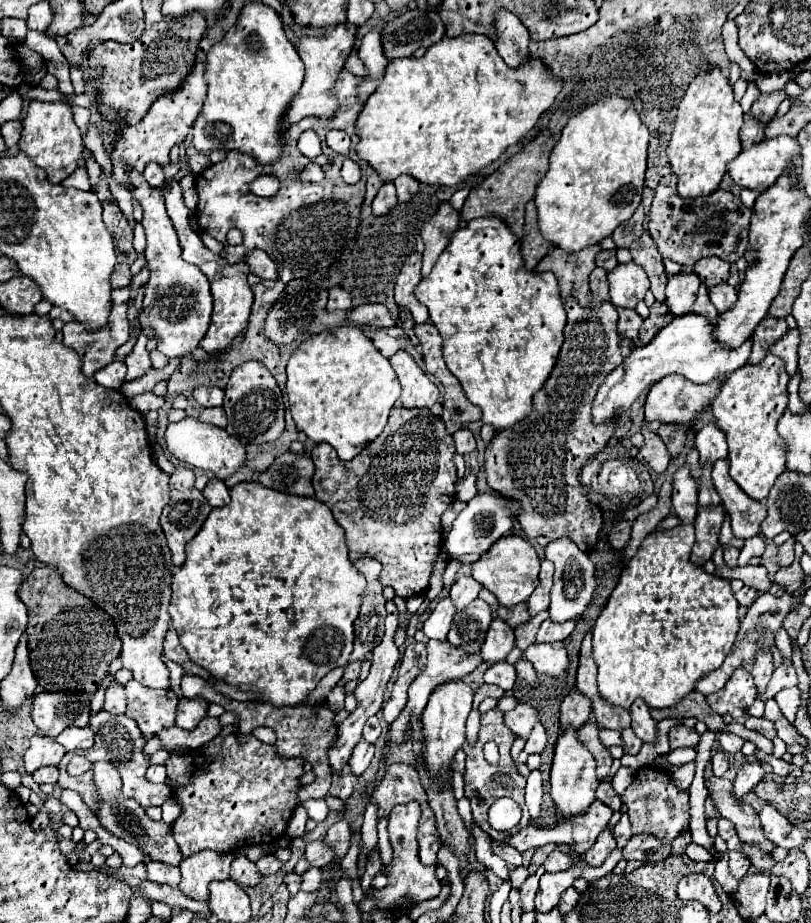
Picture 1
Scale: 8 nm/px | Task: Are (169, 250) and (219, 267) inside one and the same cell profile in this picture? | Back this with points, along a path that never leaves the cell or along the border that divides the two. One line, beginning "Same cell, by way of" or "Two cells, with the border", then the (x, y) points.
Two cells, with the border (163, 196), (168, 217), (170, 217), (171, 224), (173, 224), (179, 239), (182, 259), (197, 265), (200, 271), (208, 278), (213, 297), (211, 321)

